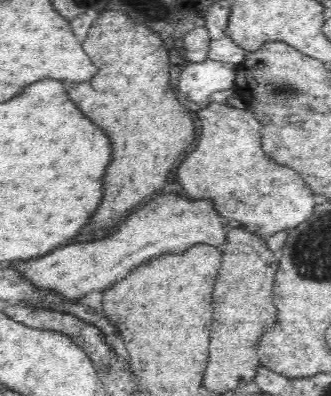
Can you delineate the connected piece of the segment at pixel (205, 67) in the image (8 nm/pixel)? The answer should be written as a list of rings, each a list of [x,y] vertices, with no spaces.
[[[205,59],[186,64],[179,75],[180,93],[187,95],[187,102],[211,101],[211,95],[219,90],[234,88],[235,66],[227,62]]]

